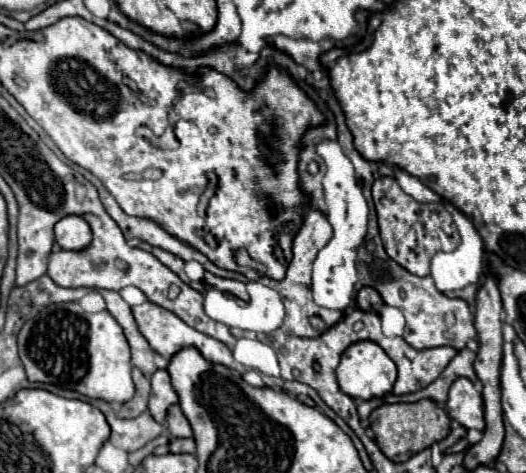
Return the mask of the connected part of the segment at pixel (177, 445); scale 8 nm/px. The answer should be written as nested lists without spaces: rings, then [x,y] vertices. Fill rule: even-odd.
[[[170,438],[168,448],[170,448],[170,452],[172,452],[172,454],[182,454],[182,452],[194,454],[194,452],[196,452],[194,438]]]

